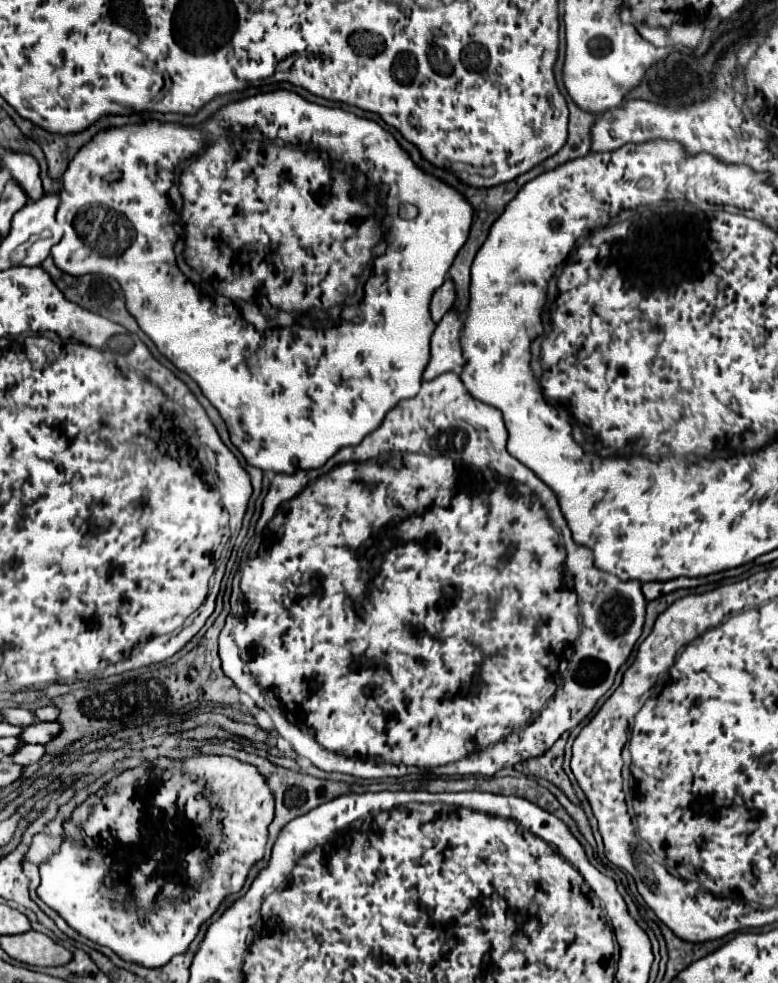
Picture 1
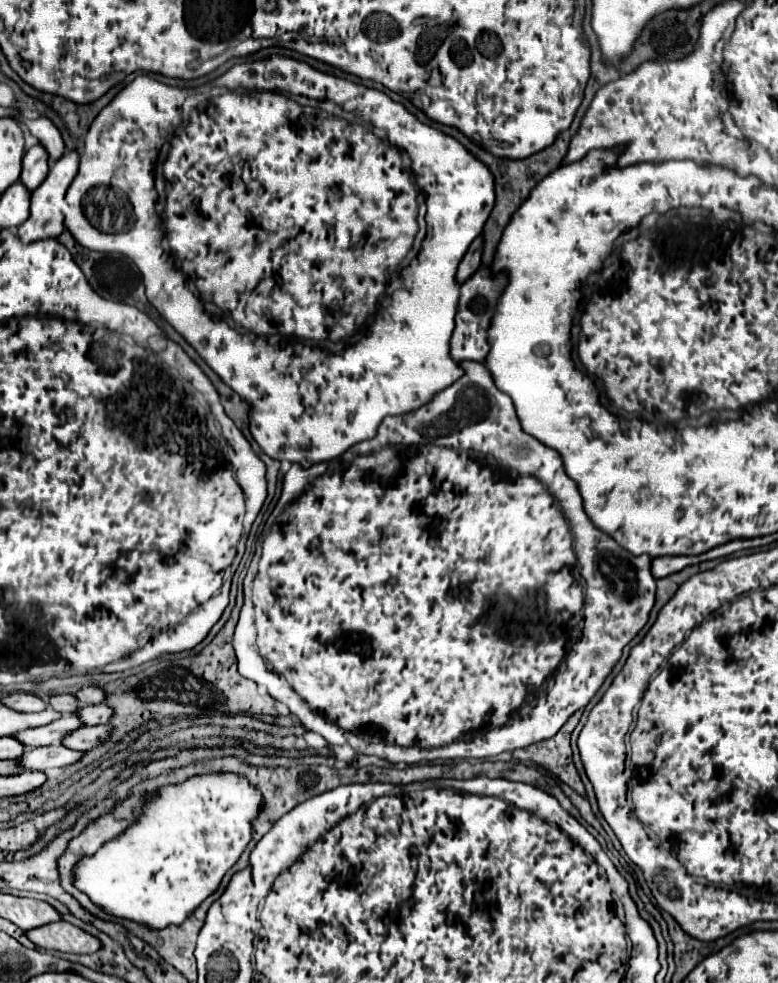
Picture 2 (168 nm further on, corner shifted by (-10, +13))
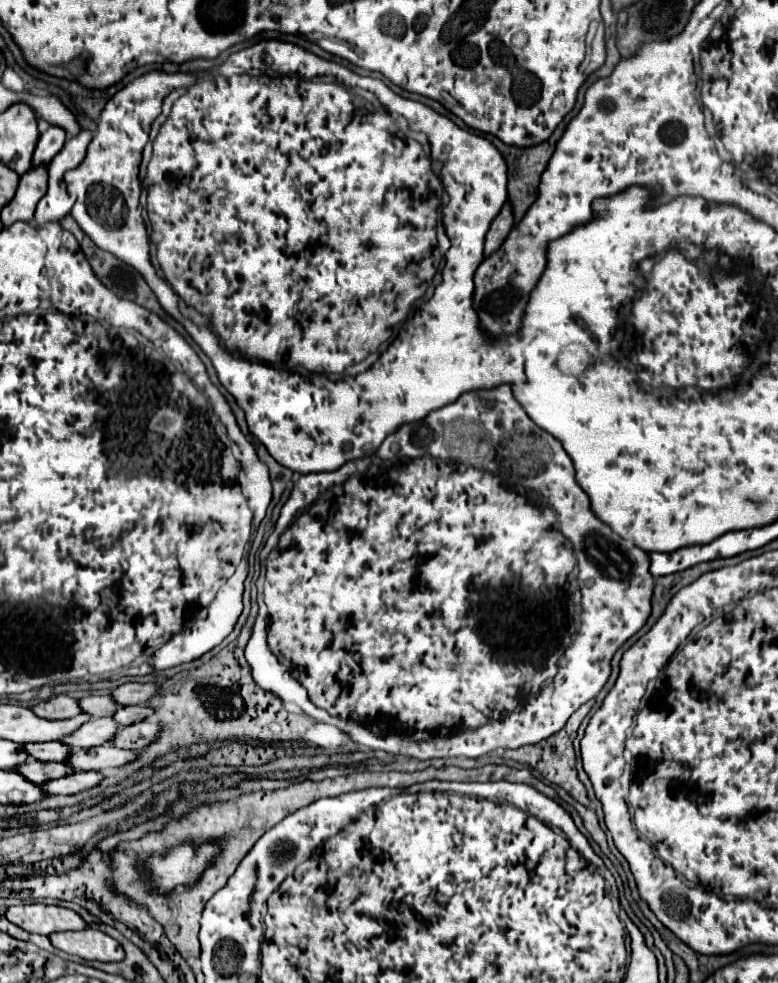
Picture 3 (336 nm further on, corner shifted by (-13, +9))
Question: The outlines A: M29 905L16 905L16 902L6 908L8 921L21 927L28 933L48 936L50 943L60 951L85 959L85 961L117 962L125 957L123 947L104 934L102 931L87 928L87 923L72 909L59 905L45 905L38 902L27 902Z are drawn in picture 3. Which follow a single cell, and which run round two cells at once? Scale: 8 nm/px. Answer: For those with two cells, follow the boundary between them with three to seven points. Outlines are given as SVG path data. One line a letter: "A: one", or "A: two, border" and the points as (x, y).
A: two, border (87, 928), (55, 931), (47, 935)

